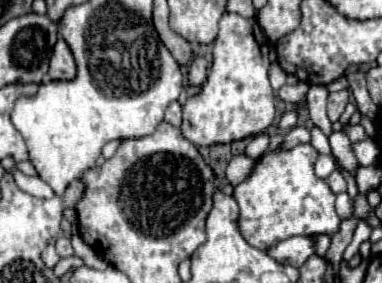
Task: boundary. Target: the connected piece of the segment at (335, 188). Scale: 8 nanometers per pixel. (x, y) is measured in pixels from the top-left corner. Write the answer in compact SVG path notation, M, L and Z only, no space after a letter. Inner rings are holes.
M334 170L334 172L326 178L326 182L328 182L328 186L332 188L332 192L334 192L334 194L346 192L346 180L342 178L342 174L340 174L338 170Z

